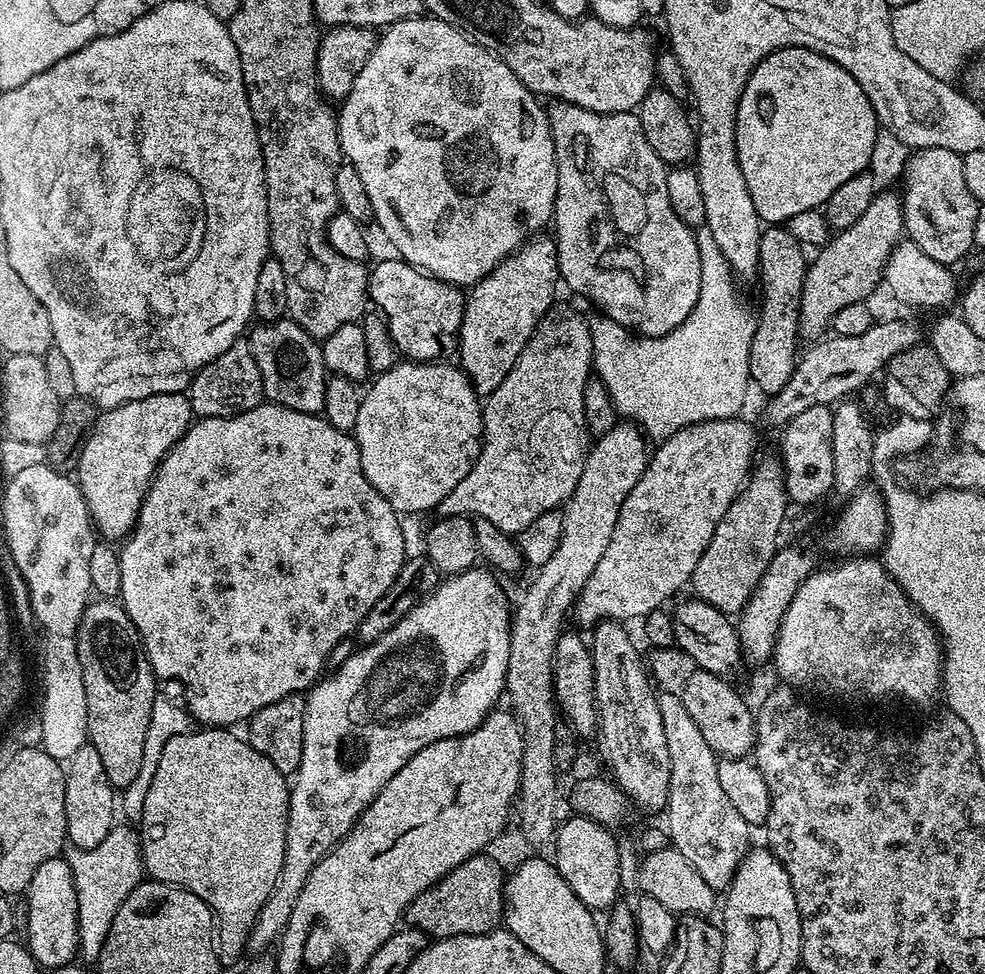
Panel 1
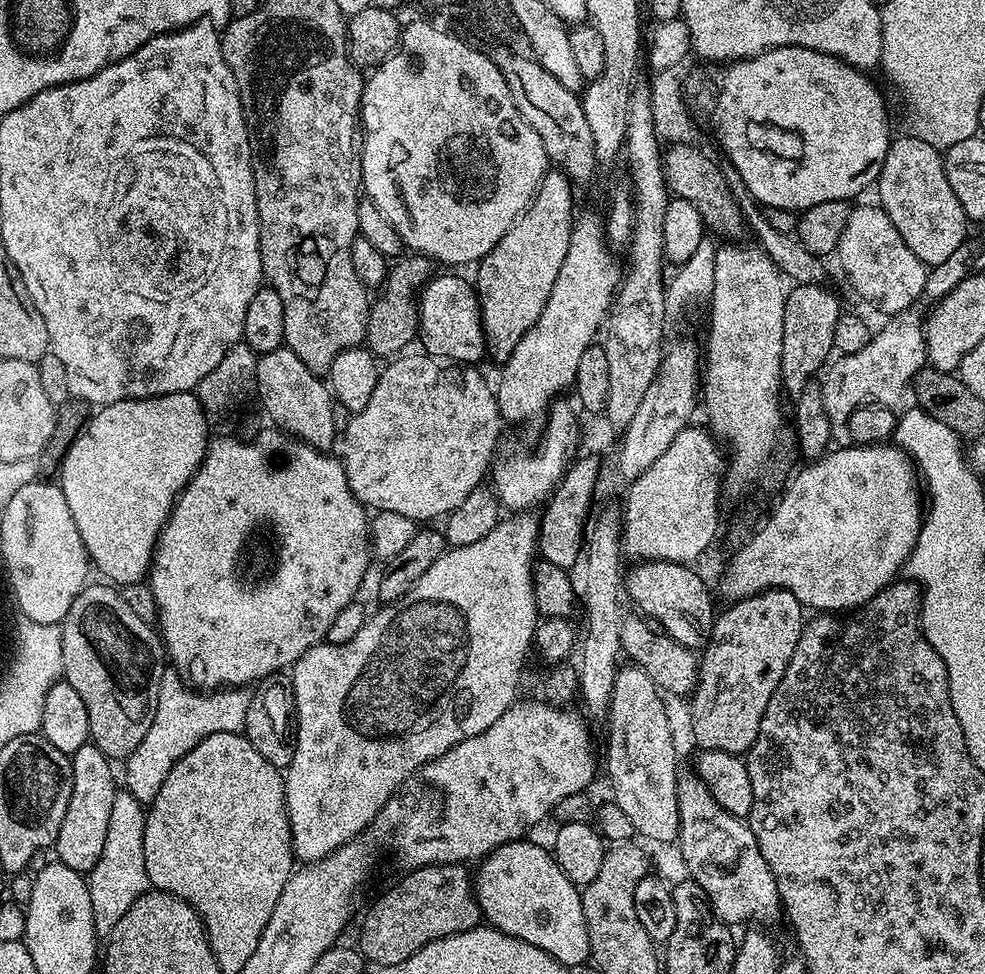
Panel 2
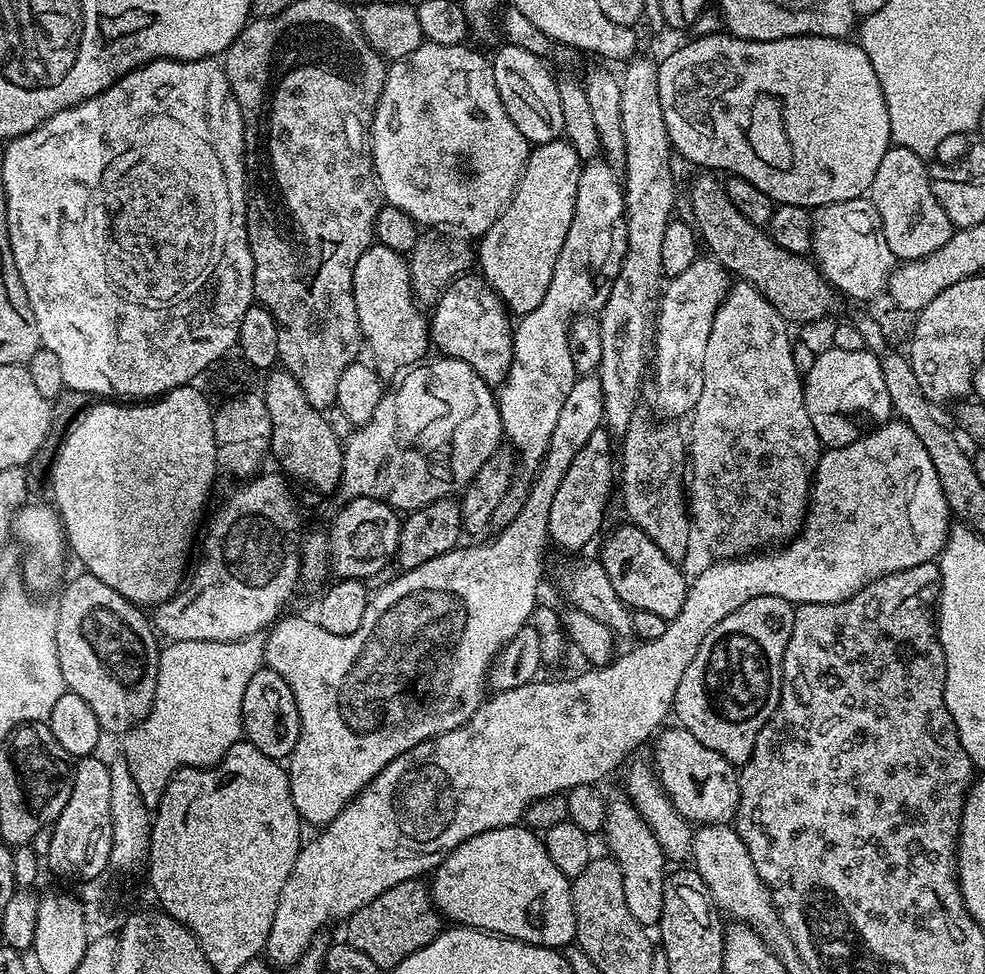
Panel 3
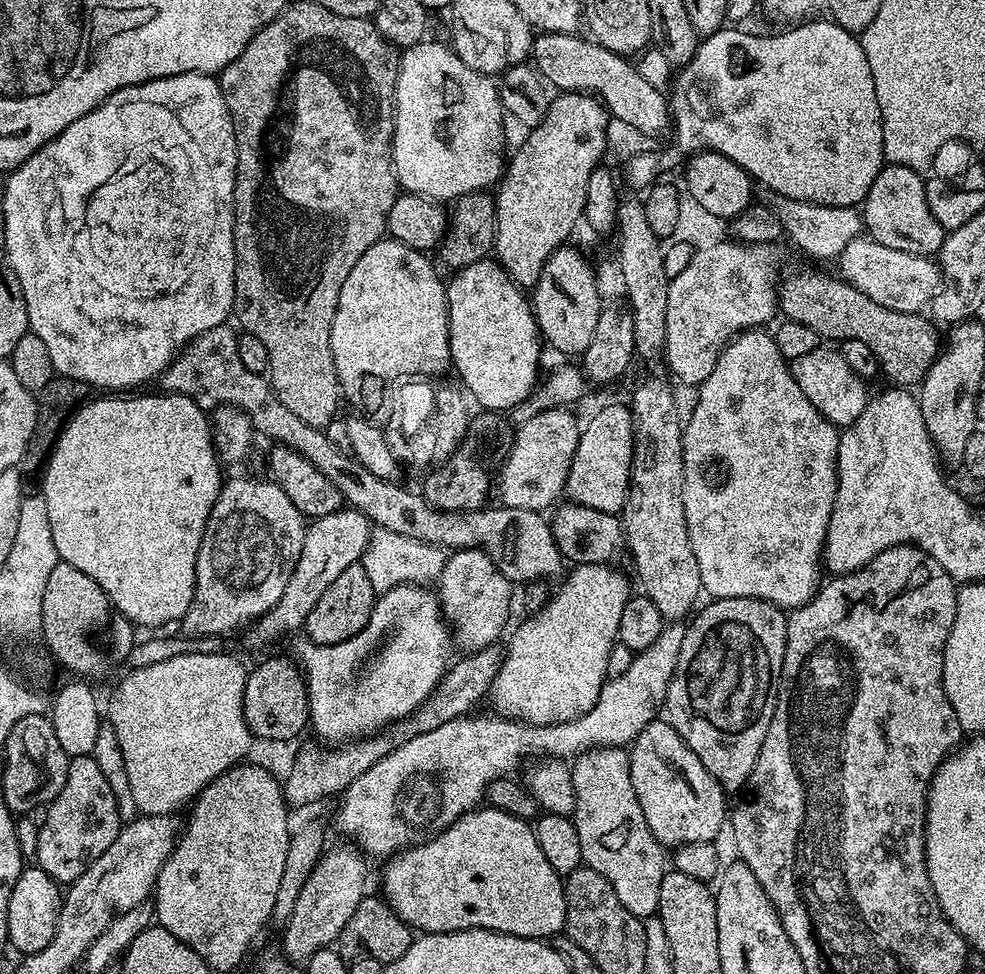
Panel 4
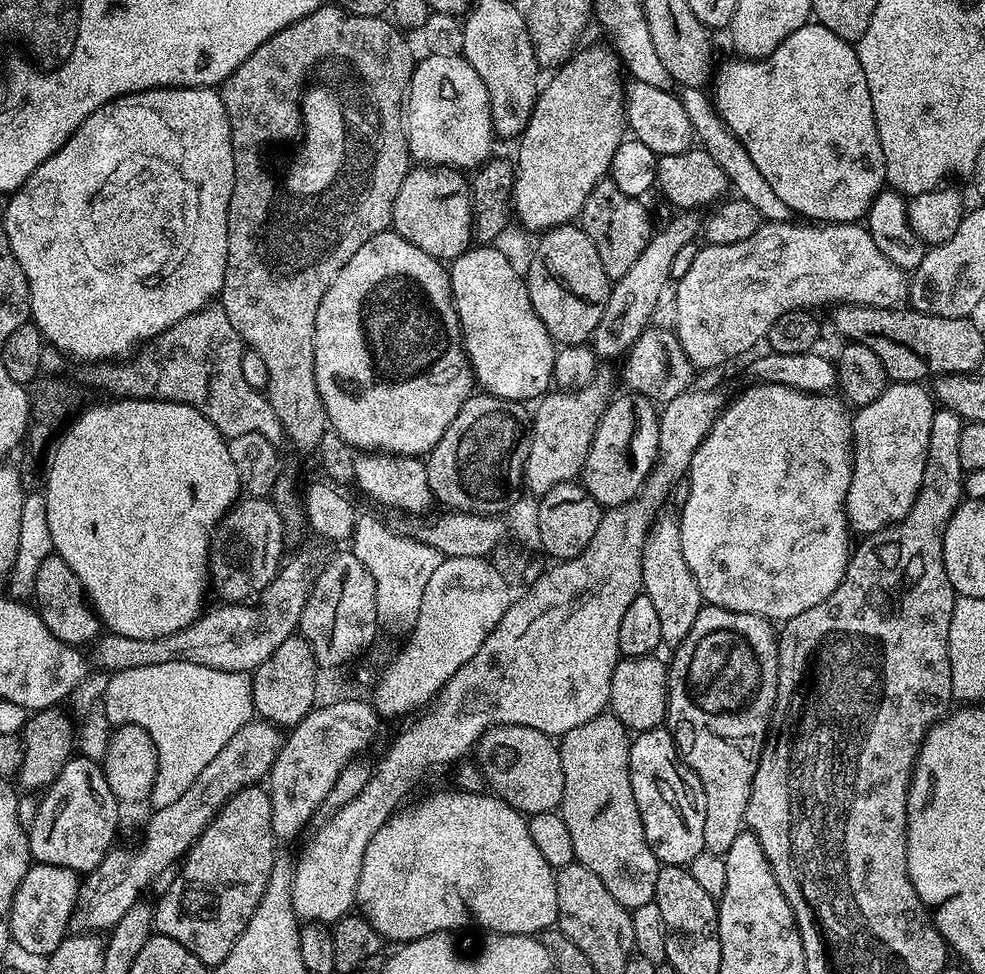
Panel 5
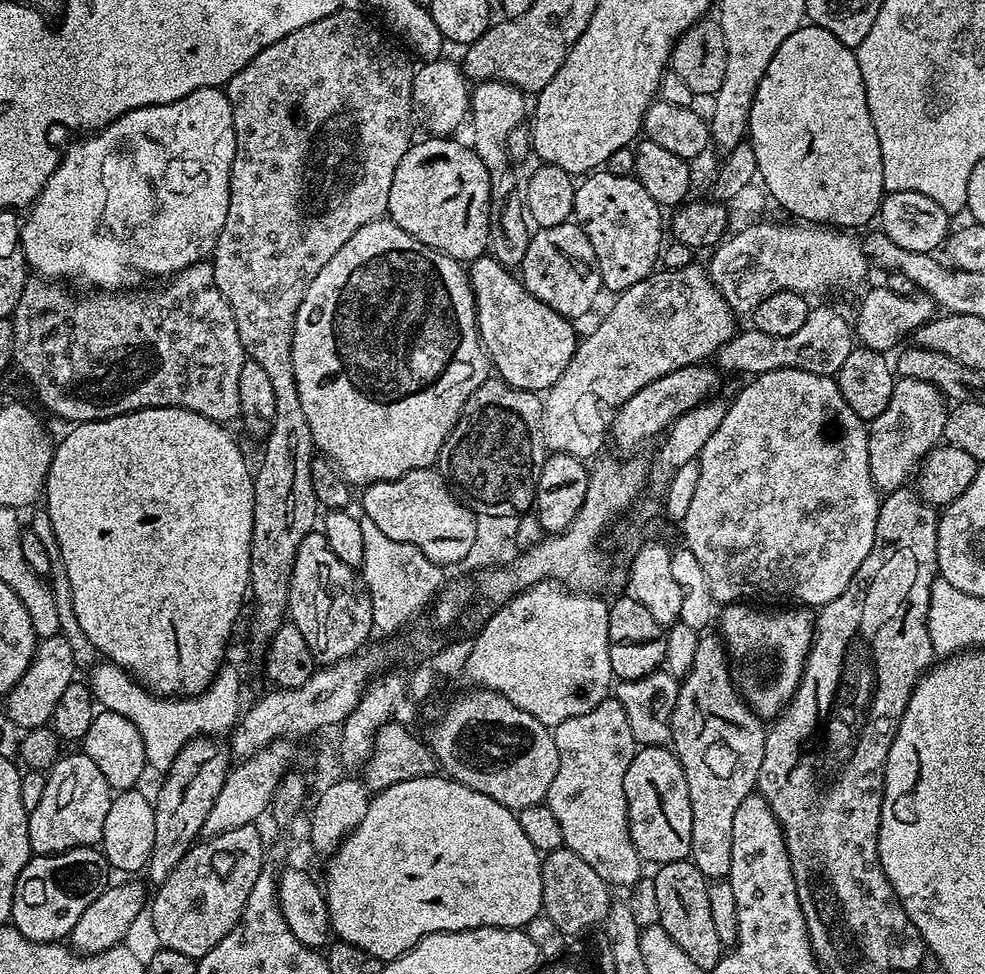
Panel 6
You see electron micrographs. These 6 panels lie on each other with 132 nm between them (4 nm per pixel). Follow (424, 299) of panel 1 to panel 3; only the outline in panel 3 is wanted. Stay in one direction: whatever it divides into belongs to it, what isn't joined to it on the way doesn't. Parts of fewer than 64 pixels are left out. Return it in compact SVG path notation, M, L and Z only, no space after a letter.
M479 274L459 276L440 295L440 301L430 312L430 340L438 350L436 352L466 362L491 386L503 384L508 377L512 361L513 327L508 309Z

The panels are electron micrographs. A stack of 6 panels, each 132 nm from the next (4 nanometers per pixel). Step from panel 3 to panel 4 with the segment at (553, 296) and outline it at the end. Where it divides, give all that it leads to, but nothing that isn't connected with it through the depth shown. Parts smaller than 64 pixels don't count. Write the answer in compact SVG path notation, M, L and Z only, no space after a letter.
M477 548L453 551L436 581L436 593L441 612L452 625L455 643L470 652L491 647L508 620L512 591L512 582L498 571L484 551Z

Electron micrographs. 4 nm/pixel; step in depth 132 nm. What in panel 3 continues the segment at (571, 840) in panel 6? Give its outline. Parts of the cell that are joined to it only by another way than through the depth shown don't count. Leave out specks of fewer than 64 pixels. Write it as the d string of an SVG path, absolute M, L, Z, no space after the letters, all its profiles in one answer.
M627 798L619 799L608 800L602 839L608 843L607 851L622 870L622 886L626 890L626 906L630 906L630 914L634 914L640 924L656 926L662 914L666 857L662 846L658 846L658 838L650 834L650 826L646 826L636 807Z

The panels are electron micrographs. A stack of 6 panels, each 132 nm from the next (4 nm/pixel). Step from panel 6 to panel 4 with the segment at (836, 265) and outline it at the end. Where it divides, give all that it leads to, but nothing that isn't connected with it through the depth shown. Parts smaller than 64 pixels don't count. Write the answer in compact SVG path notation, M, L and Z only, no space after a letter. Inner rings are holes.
M861 238L850 242L846 250L838 258L840 264L839 275L848 281L850 286L862 290L866 298L874 298L878 306L886 306L886 310L898 310L899 312L920 312L927 309L932 302L932 295L940 289L940 265L931 255L907 253L903 250L894 250L893 247L884 246L871 238ZM721 242L709 249L693 251L690 266L682 270L682 274L671 277L668 282L668 297L666 298L666 342L664 343L664 360L668 368L684 384L699 386L703 380L710 378L710 370L714 370L714 362L724 345L734 336L742 332L759 329L764 323L778 312L778 275L776 276L776 267L780 264L780 252L776 244L742 244L739 242Z

